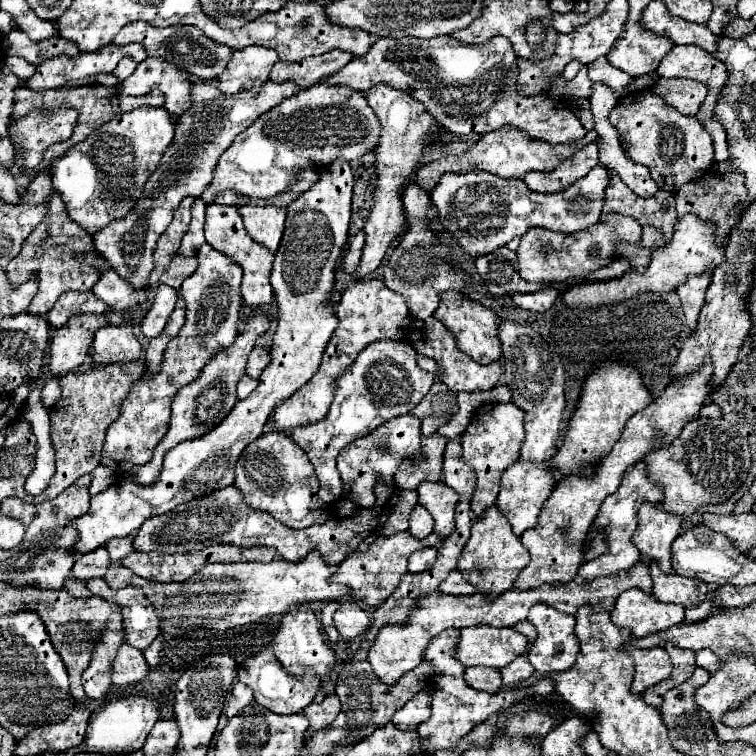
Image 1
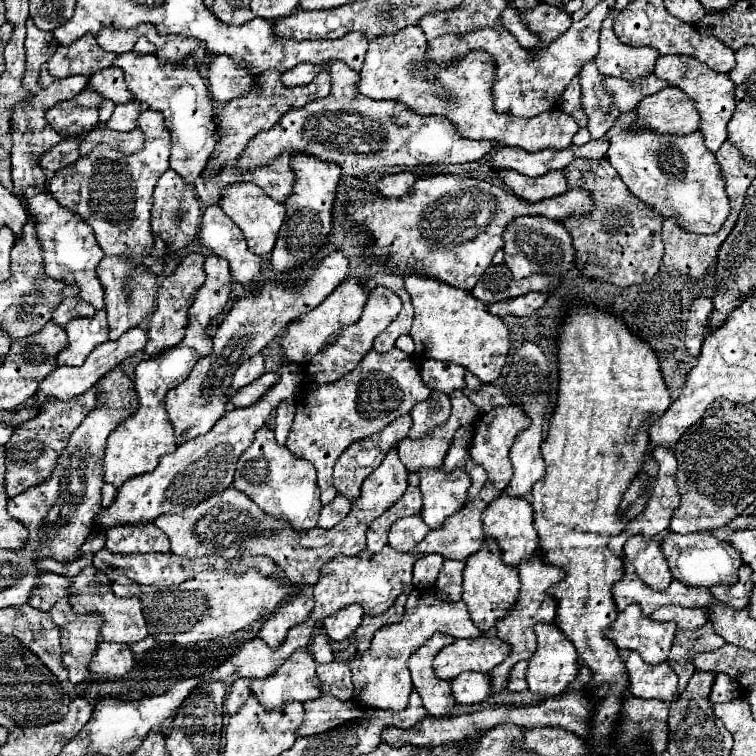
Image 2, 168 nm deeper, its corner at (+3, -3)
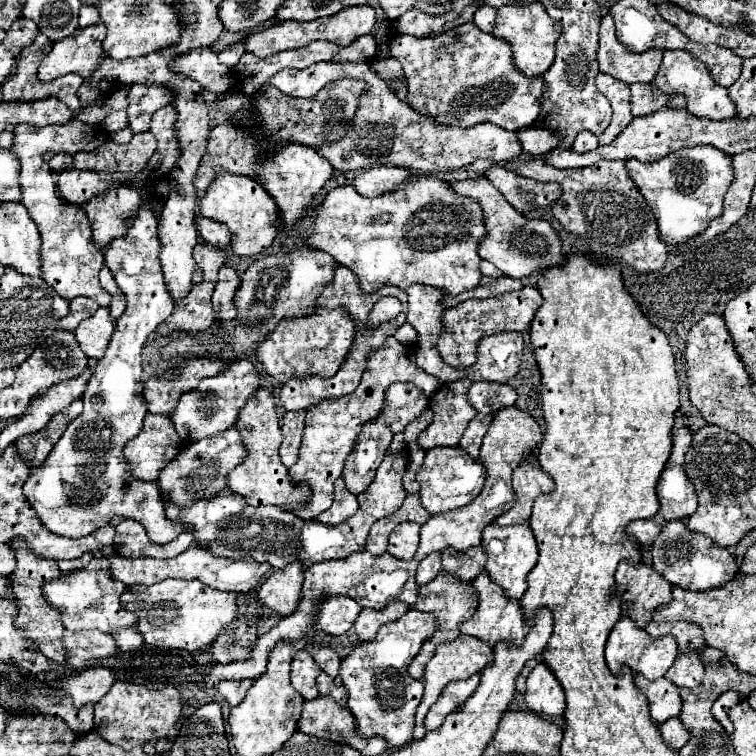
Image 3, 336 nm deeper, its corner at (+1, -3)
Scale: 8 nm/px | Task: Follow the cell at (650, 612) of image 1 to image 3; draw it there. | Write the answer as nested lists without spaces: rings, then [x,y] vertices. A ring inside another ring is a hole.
[[[620,619],[614,625],[614,629],[608,637],[608,643],[606,643],[606,663],[614,675],[620,675],[622,667],[630,667],[634,673],[640,673],[646,679],[660,679],[672,667],[676,653],[678,653],[678,647],[676,647],[674,639],[670,639],[670,637],[650,639],[650,635],[646,635],[644,631],[638,631],[634,627],[634,623],[626,623],[626,619]]]

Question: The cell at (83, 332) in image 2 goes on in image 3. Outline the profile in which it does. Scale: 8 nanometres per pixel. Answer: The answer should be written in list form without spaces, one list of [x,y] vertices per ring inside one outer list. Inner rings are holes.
[[[100,307],[90,319],[84,319],[80,327],[74,331],[78,343],[82,345],[82,351],[90,359],[102,359],[112,333],[114,333],[114,321],[110,319],[108,307]]]

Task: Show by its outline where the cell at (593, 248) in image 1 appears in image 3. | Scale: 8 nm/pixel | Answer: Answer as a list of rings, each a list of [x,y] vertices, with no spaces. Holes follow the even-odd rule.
[[[486,177],[452,181],[450,189],[464,197],[470,197],[482,207],[486,237],[478,245],[478,255],[480,259],[486,259],[492,265],[496,265],[504,275],[522,279],[534,271],[544,271],[564,261],[562,241],[552,229],[552,225],[544,219],[528,219],[524,215],[518,215],[518,211],[514,211],[514,207],[510,207],[510,203],[504,201],[502,193]]]

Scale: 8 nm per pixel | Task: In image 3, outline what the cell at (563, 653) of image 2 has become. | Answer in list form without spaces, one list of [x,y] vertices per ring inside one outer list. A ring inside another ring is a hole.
[[[540,663],[526,679],[526,693],[524,693],[526,707],[540,715],[560,717],[566,709],[564,691],[554,679],[552,671]]]

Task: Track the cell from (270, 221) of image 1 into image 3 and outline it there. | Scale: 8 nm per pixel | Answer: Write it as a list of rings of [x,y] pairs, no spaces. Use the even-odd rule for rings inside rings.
[[[218,171],[214,183],[200,199],[200,213],[212,221],[220,221],[230,229],[230,249],[236,255],[258,255],[268,249],[278,233],[276,221],[280,219],[278,207],[270,195],[252,179],[230,171]]]

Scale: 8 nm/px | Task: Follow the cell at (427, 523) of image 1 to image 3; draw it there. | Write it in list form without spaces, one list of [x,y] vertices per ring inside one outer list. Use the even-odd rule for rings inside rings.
[[[400,523],[390,533],[386,553],[390,553],[396,559],[404,559],[404,561],[412,559],[416,549],[418,549],[418,533],[420,533],[420,525],[416,525],[416,523]]]

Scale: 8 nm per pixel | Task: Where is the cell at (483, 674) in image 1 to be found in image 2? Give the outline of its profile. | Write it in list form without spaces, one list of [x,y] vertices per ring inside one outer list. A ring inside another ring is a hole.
[[[460,673],[452,679],[452,693],[462,705],[482,703],[492,695],[492,679],[486,673]]]

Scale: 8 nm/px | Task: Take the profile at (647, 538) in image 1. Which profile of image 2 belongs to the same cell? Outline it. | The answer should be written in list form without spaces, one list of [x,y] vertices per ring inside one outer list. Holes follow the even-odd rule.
[[[632,535],[624,545],[624,557],[634,565],[634,571],[640,575],[640,579],[650,587],[662,591],[672,581],[662,545],[656,539]]]

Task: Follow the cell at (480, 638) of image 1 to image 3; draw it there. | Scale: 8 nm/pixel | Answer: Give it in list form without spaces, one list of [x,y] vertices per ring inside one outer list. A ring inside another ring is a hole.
[[[458,635],[454,641],[450,643],[442,643],[434,649],[434,657],[428,661],[428,665],[424,667],[424,695],[422,695],[422,703],[416,711],[416,727],[414,727],[414,739],[420,741],[426,735],[424,729],[424,717],[428,713],[428,709],[434,705],[434,701],[438,699],[440,691],[452,683],[452,681],[460,681],[460,679],[468,679],[474,673],[480,673],[482,667],[486,667],[486,663],[490,663],[490,655],[494,655],[492,647],[488,643],[482,643],[478,639],[470,639],[468,635]]]

